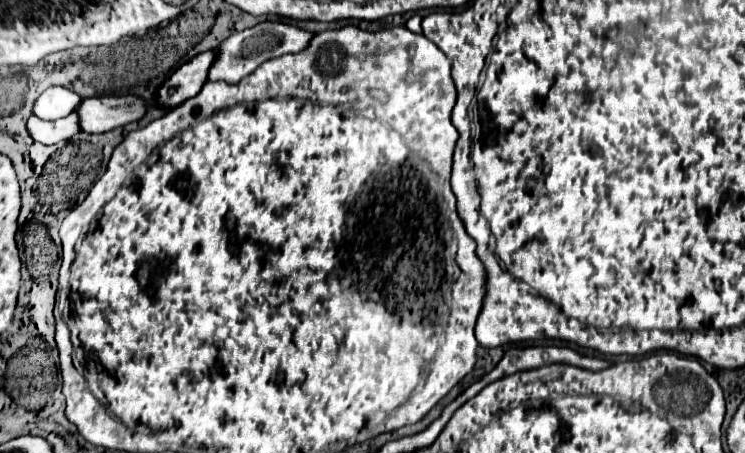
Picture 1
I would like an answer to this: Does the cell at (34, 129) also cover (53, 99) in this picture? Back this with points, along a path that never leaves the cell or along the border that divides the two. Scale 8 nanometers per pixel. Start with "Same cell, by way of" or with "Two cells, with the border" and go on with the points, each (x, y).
Two cells, with the border (33, 115), (38, 116), (41, 120), (53, 121), (65, 118), (65, 116), (76, 111)

